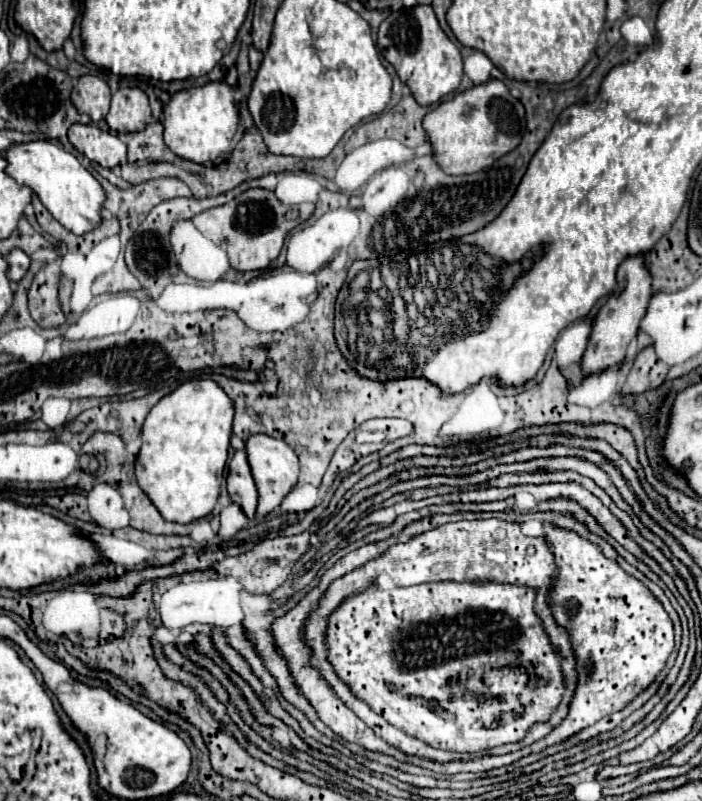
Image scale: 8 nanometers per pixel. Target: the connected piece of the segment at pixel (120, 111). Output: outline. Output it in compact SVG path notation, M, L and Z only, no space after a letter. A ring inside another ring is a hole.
M138 87L118 89L112 95L112 107L106 115L106 123L116 133L142 131L150 119L148 97Z

